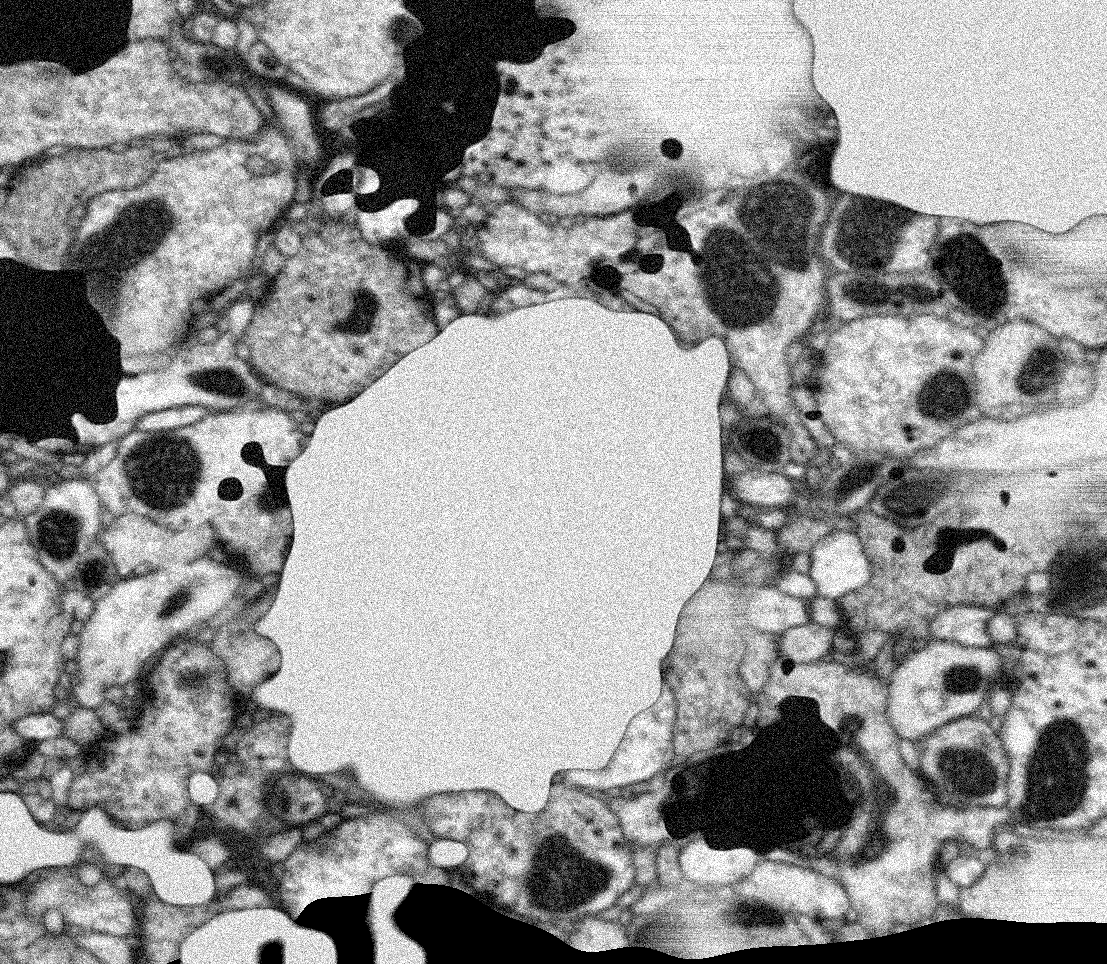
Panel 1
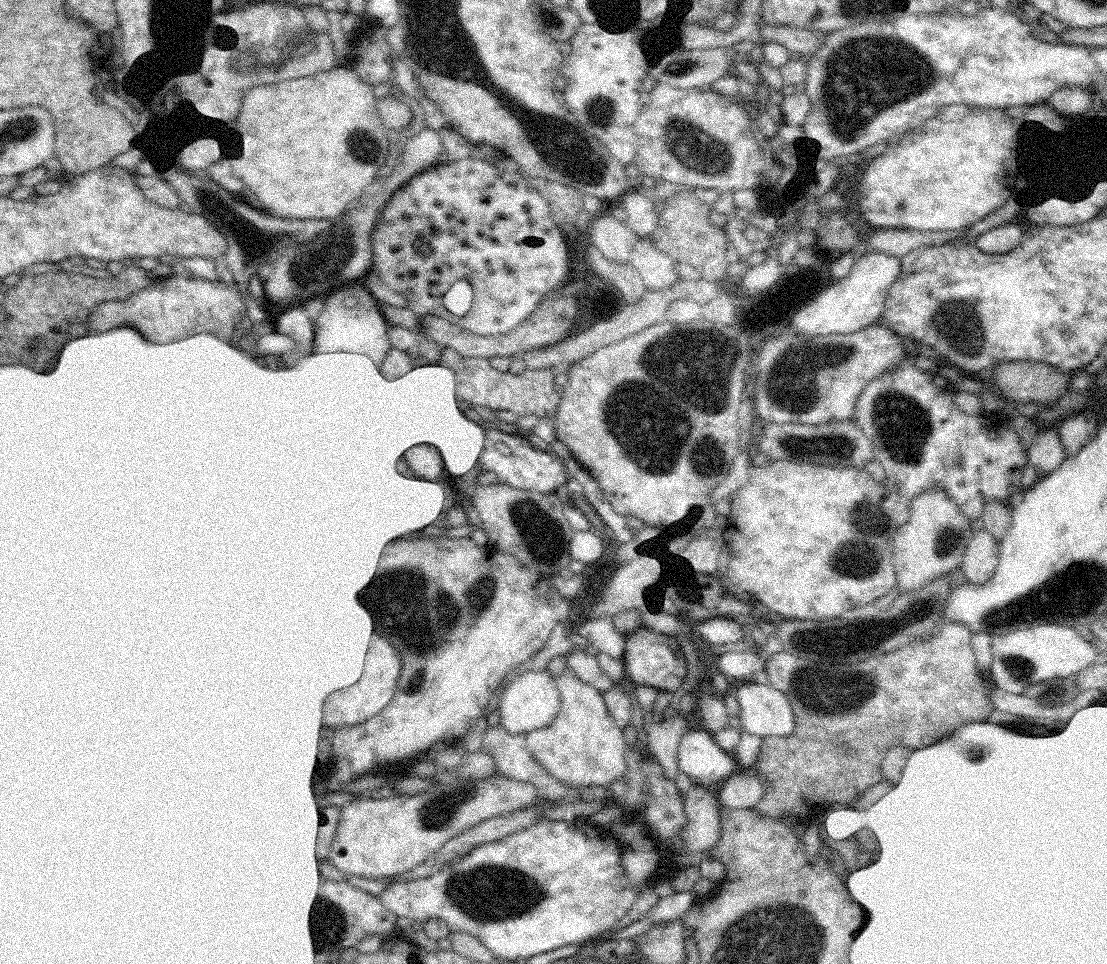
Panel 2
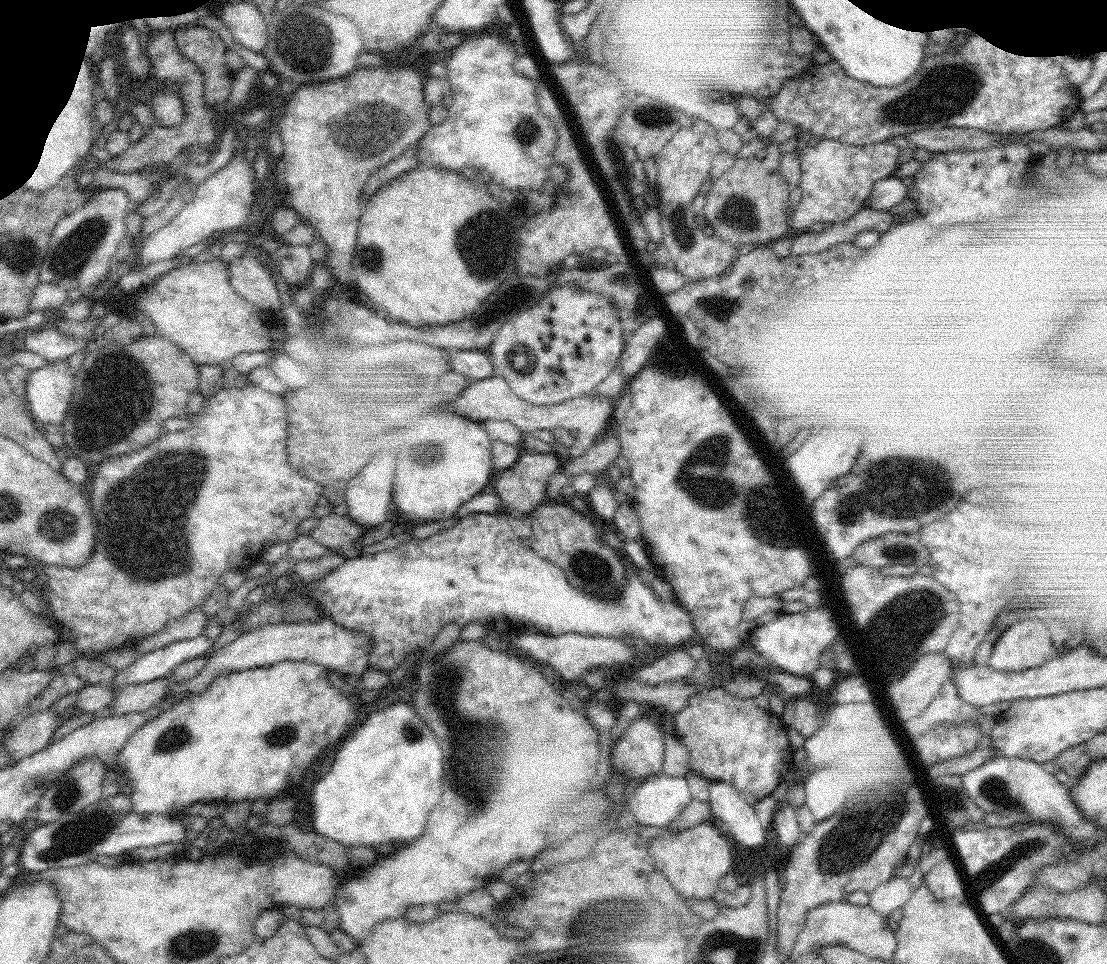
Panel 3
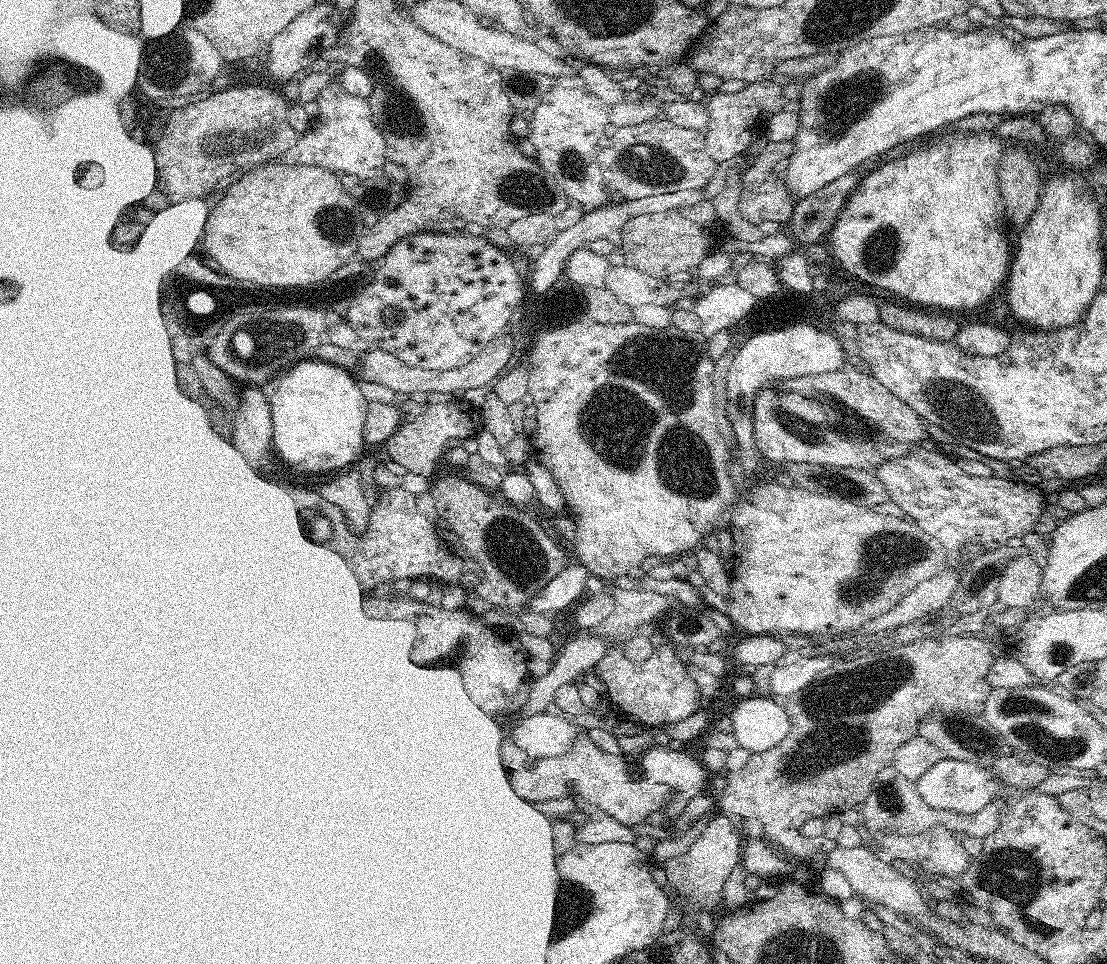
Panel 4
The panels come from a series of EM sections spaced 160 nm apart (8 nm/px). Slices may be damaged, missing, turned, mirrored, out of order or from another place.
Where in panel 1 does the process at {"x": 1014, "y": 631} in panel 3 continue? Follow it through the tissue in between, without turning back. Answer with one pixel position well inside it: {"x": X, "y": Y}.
{"x": 1079, "y": 380}

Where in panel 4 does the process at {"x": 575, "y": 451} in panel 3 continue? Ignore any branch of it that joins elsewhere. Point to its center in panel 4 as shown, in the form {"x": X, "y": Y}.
{"x": 384, "y": 368}

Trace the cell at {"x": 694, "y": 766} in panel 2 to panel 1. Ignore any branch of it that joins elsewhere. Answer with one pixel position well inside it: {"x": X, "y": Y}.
{"x": 772, "y": 611}

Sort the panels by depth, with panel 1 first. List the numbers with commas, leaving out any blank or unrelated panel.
1, 2, 4, 3

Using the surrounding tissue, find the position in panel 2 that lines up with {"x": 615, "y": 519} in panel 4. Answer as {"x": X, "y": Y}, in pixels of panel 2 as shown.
{"x": 628, "y": 503}

